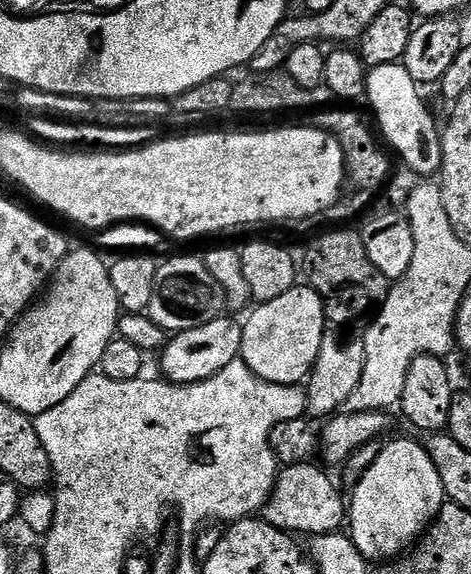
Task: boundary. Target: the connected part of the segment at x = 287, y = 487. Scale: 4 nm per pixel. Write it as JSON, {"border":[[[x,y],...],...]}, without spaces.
{"border":[[[306,461],[295,466],[284,466],[278,471],[271,499],[261,511],[265,521],[276,530],[290,532],[295,536],[318,536],[334,534],[344,529],[349,514],[345,494],[335,487],[335,482],[327,475],[330,473],[326,469],[311,465],[310,461]]]}

